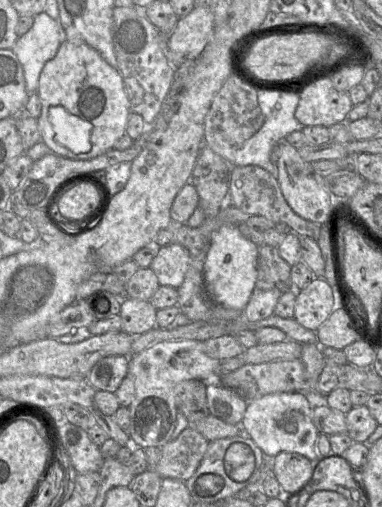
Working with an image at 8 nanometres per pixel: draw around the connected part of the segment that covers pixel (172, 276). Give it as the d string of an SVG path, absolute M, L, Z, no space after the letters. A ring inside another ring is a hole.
M178 243L160 248L150 264L161 286L179 288L191 263L189 251Z

